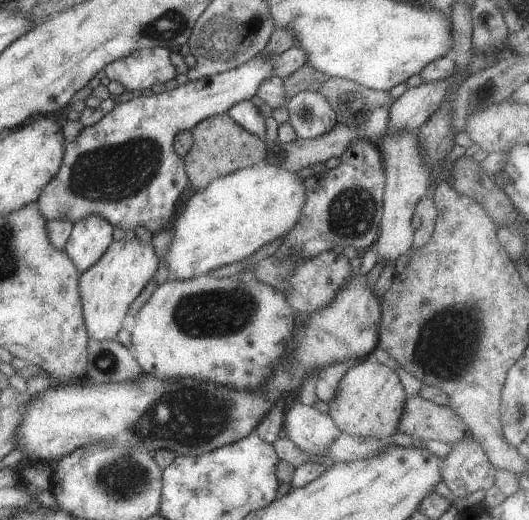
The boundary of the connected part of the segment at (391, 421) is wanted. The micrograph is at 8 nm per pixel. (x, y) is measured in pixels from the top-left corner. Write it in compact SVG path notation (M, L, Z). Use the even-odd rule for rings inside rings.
M366 358L352 364L340 380L334 397L327 402L329 414L343 433L379 438L397 433L407 396L395 369Z

